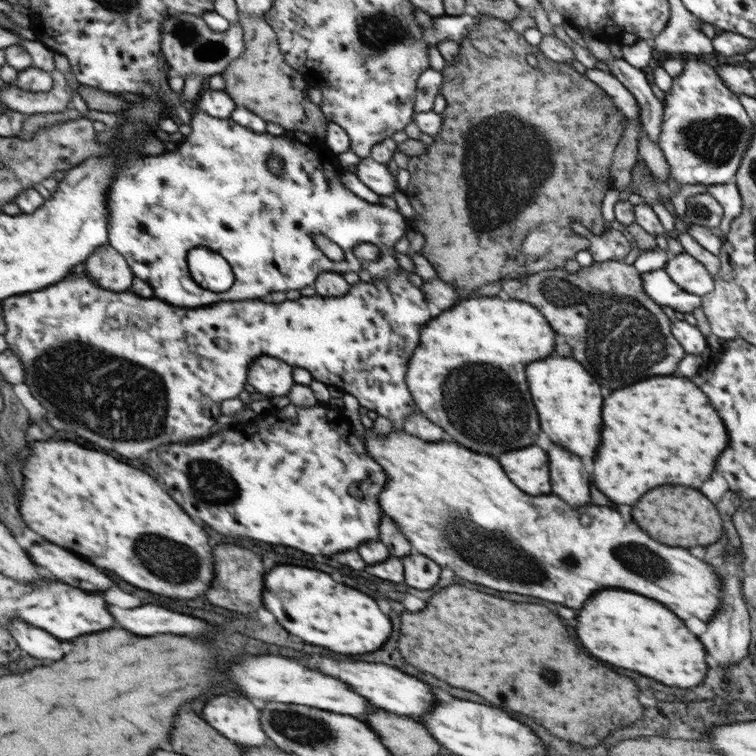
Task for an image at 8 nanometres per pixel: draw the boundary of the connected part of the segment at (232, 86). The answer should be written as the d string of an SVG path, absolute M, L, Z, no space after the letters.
M238 12L244 50L220 73L225 81L225 92L231 96L235 106L243 106L260 116L265 122L273 122L287 131L303 131L321 136L328 126L317 105L311 104L305 92L302 76L284 61L283 52L276 42L276 33L265 23L262 16L248 18Z

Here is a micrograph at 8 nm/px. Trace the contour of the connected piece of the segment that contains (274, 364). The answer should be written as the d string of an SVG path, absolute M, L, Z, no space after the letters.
M257 358L257 362L249 366L248 381L255 392L271 400L275 396L285 396L294 380L291 380L291 368L285 362L275 358Z

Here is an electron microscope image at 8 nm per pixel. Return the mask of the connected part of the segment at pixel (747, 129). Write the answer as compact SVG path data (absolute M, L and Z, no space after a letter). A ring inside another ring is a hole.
M694 57L683 61L683 70L679 76L672 79L672 86L669 92L665 92L663 98L663 114L661 116L661 132L657 143L659 149L663 152L663 158L668 164L668 175L663 181L658 182L656 178L649 178L650 172L645 162L638 159L631 170L631 185L633 185L633 193L639 194L643 198L645 204L651 206L655 202L661 203L669 201L671 193L665 186L667 180L671 180L682 186L682 184L725 184L735 180L737 168L740 166L741 159L748 150L751 138L753 138L753 122L749 119L749 115L743 112L742 104L739 104L740 99L737 94L733 93L722 82L718 76L717 70L713 69L709 64L703 63ZM657 187L663 189L663 196L657 194Z

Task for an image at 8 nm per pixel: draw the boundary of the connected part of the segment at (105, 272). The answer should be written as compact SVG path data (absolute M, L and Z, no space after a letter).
M110 244L101 246L84 263L85 272L107 290L129 290L135 275L127 259Z

